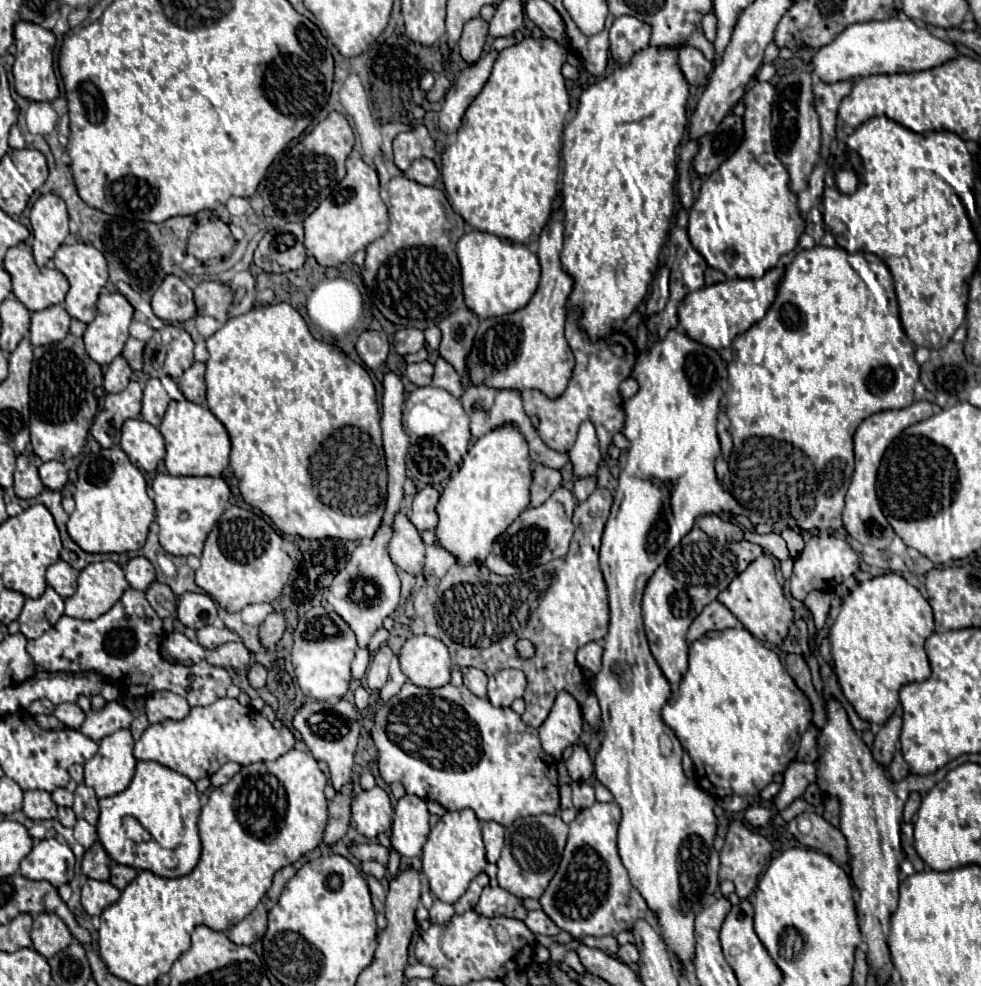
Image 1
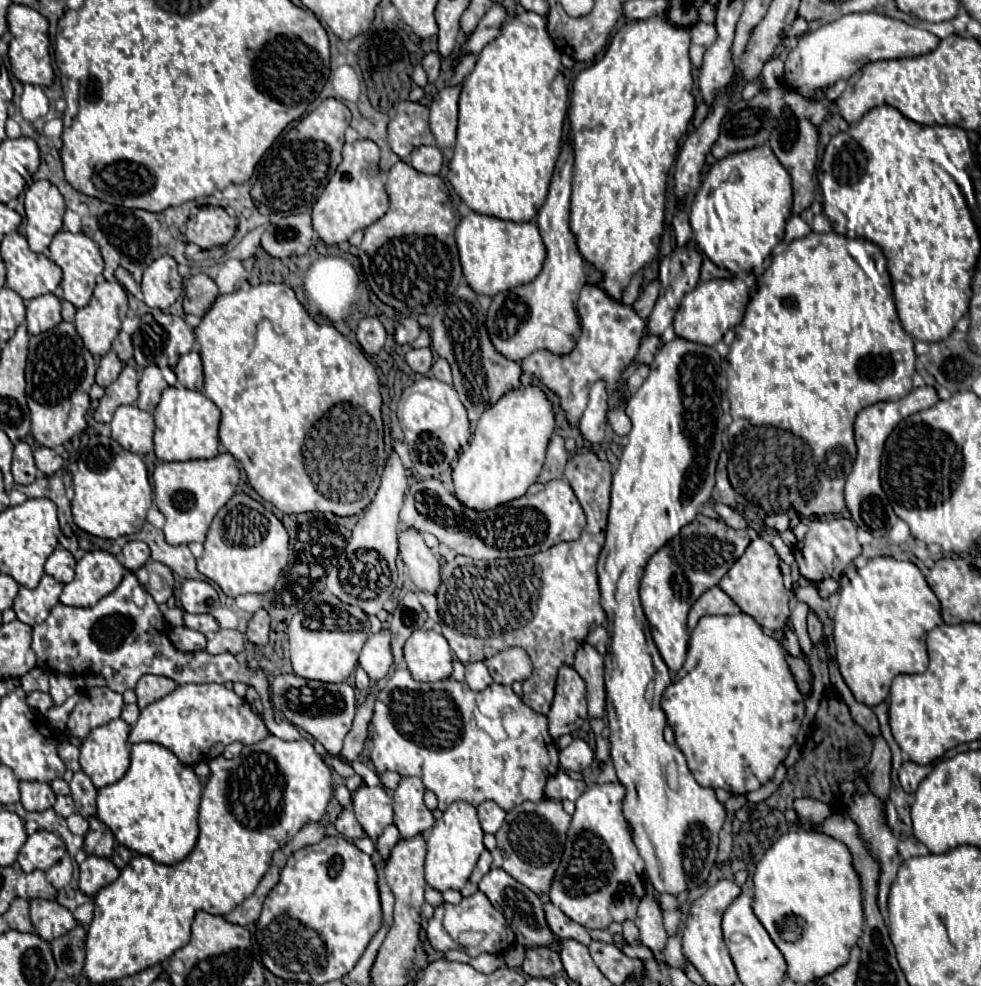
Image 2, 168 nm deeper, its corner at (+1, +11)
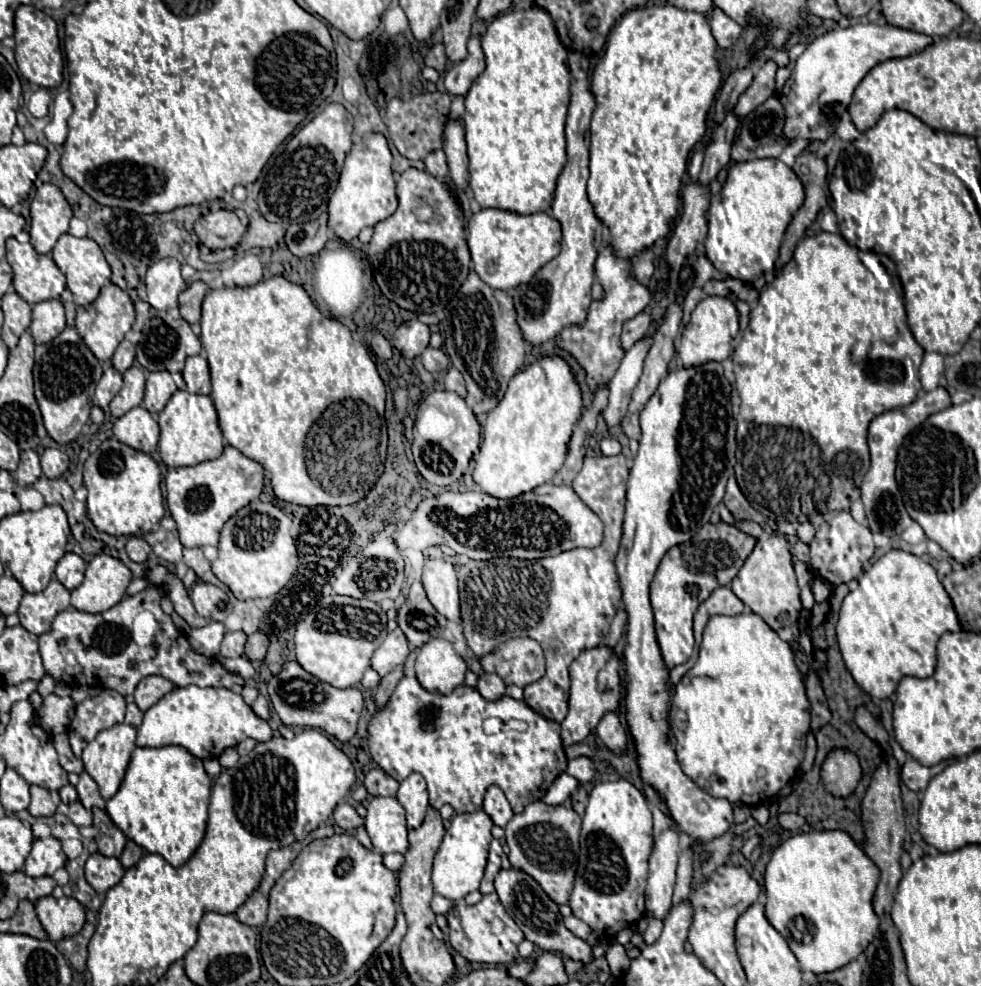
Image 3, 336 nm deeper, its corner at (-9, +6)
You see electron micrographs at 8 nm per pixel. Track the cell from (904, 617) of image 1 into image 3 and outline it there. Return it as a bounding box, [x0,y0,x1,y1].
[836,549,960,699]

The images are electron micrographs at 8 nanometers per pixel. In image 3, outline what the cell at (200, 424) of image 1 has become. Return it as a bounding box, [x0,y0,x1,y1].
[158,391,224,467]

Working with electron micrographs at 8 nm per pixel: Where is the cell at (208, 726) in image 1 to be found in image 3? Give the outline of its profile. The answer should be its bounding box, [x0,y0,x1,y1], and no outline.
[136,685,272,759]

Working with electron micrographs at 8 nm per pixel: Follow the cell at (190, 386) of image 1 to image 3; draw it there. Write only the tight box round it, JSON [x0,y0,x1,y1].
[182,355,210,395]

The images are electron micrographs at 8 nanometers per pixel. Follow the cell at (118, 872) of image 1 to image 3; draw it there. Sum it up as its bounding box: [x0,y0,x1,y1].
[120,841,144,869]

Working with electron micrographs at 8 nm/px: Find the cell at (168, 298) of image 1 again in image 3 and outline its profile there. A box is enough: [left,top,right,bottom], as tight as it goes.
[144,259,186,311]

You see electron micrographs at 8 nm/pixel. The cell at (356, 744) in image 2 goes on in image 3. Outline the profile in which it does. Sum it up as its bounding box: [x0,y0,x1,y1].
[376,665,404,707]

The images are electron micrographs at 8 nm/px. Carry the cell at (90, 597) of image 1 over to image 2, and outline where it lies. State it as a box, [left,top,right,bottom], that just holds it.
[60,550,124,606]

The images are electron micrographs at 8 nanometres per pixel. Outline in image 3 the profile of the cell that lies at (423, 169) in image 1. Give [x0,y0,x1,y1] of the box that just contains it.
[424,149,448,179]

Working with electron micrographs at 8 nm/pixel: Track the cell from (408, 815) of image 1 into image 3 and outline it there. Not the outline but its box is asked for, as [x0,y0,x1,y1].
[396,773,428,827]

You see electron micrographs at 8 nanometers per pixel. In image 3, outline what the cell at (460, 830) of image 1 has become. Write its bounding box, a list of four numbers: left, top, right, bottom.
[432,809,492,901]

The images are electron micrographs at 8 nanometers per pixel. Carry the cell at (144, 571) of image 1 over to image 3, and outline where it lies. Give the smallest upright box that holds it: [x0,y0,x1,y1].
[126,537,150,563]

